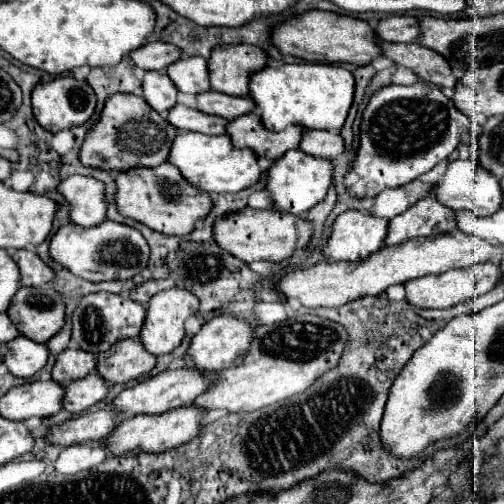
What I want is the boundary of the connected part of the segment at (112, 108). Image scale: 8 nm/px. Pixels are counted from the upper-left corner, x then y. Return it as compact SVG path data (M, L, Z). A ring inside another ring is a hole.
M110 96L102 110L100 120L88 132L82 148L82 164L104 168L104 170L128 170L138 166L160 166L168 160L172 140L176 138L176 128L168 124L150 104L140 96Z

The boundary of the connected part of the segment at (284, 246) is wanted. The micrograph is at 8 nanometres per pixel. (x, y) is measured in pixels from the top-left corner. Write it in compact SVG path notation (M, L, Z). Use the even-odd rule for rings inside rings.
M242 208L234 214L228 214L224 218L218 218L214 222L214 238L232 256L254 262L254 260L268 260L268 262L282 262L294 254L294 250L302 250L312 240L312 224L308 224L304 218L284 214L284 212L272 212L272 210L254 210L254 208Z

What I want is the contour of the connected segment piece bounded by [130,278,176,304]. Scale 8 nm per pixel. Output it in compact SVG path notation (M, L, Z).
M166 278L166 280L148 280L148 282L142 282L140 286L136 286L130 298L136 300L136 302L140 302L140 304L148 304L148 300L150 300L156 292L168 290L168 288L174 288L174 286L176 286L176 284L174 284L172 278Z

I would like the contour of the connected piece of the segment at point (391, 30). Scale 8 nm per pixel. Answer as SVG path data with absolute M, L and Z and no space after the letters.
M388 16L380 20L376 34L384 42L416 42L420 38L420 22L414 16Z

